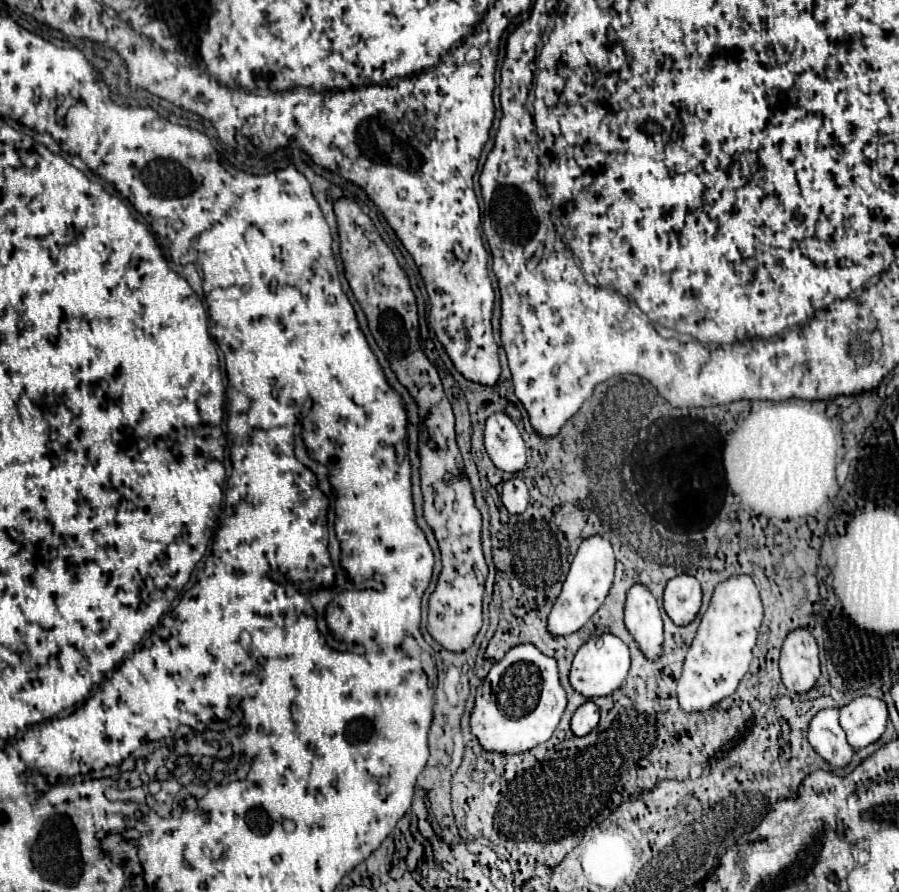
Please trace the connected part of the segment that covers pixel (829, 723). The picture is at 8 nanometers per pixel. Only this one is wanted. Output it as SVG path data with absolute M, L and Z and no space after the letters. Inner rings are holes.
M821 710L809 726L809 744L831 766L847 768L853 758L853 748L847 744L845 732L839 724L839 710Z

